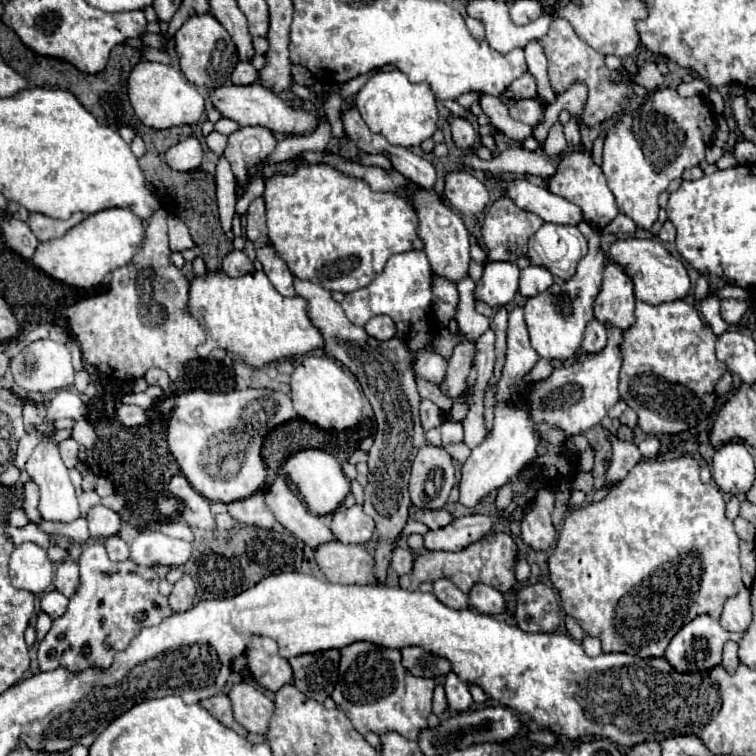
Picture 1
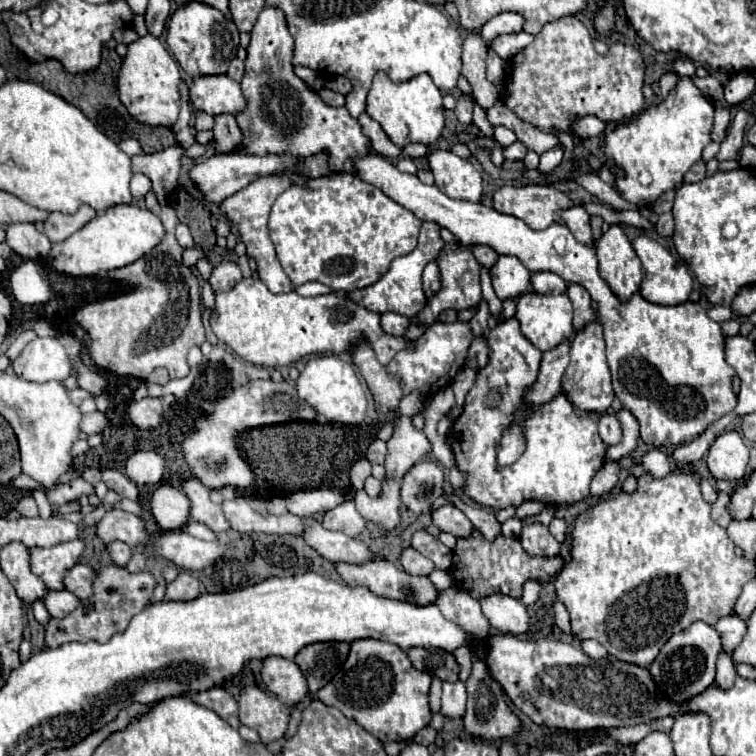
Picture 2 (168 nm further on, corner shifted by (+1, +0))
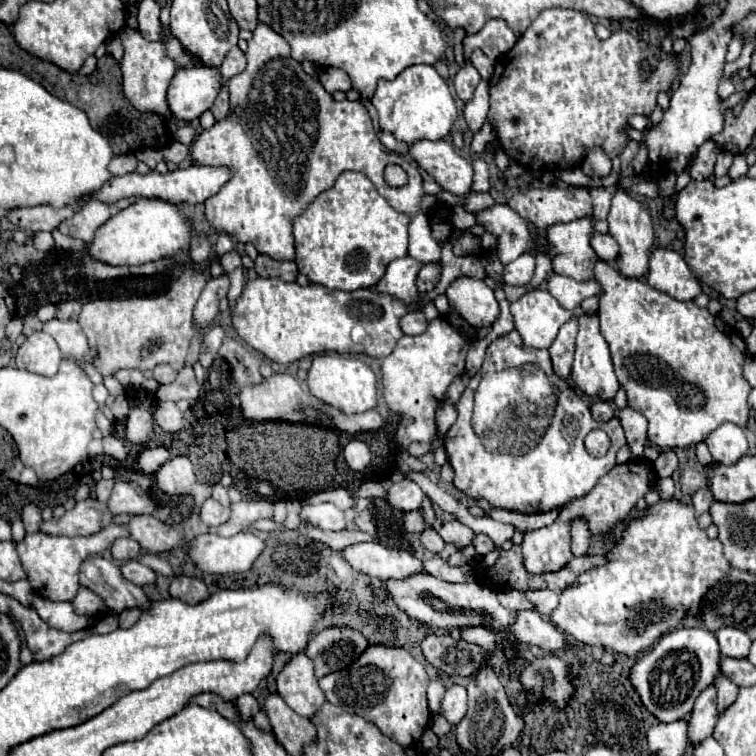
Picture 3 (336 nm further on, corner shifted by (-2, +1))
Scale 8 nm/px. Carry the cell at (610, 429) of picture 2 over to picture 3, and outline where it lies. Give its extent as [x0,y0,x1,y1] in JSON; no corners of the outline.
[590,400,614,422]

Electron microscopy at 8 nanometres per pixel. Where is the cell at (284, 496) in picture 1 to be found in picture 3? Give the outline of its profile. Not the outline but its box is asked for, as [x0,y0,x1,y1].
[342,542,424,580]

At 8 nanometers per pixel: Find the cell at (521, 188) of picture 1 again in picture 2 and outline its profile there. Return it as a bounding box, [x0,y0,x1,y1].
[561,205,595,247]

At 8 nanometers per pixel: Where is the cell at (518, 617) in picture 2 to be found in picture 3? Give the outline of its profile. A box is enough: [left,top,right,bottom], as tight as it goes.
[510,610,570,652]

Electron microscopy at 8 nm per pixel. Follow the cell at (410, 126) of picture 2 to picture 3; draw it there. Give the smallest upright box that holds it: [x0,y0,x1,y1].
[372,64,456,144]

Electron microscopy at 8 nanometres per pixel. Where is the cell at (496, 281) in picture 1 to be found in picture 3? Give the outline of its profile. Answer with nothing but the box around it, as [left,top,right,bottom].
[504,256,536,286]

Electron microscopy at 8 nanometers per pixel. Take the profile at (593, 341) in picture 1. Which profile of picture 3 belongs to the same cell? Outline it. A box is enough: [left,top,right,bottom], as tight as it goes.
[546,218,598,282]

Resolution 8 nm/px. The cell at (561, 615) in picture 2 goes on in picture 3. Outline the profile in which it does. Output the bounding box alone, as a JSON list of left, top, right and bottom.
[526,588,558,616]

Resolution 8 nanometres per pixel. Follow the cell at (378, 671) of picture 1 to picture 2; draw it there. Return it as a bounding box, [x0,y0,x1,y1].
[317,639,431,741]

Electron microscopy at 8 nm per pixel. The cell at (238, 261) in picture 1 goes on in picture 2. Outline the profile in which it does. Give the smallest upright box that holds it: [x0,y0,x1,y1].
[209,261,243,293]

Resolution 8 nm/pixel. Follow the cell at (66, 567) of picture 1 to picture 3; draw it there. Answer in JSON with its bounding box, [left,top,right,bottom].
[80,556,152,614]

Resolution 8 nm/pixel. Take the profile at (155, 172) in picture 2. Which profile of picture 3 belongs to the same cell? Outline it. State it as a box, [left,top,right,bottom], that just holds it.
[108,154,136,176]

